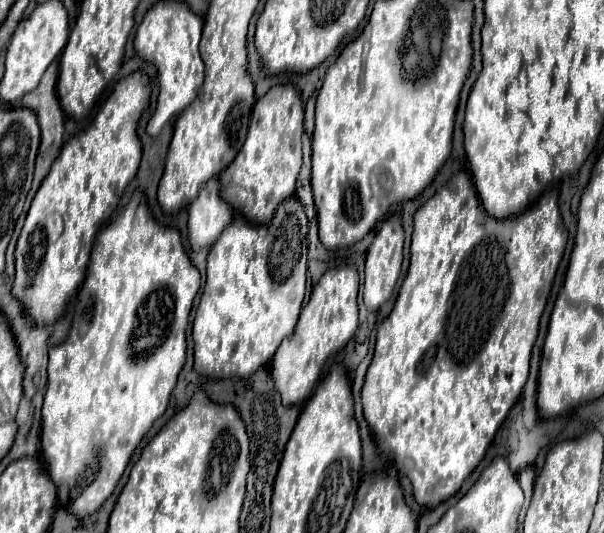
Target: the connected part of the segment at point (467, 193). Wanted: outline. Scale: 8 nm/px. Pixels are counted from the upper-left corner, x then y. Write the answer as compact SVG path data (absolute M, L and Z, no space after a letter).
M458 172L450 178L448 184L444 184L442 190L436 190L434 196L414 214L414 232L412 232L412 246L410 246L410 268L408 274L400 286L400 292L396 296L394 308L390 316L380 324L374 344L374 358L368 366L364 388L362 388L362 406L364 406L364 418L374 432L378 446L382 450L382 456L408 476L414 488L414 500L420 506L434 508L440 502L448 500L458 492L462 482L468 478L468 474L478 466L478 462L484 458L486 448L490 446L498 426L504 422L510 408L516 404L516 400L522 394L522 388L528 378L528 366L530 366L530 354L532 346L538 336L538 322L544 312L546 300L552 290L552 280L558 270L558 264L564 256L566 248L566 228L562 224L560 208L558 208L558 190L546 190L528 210L514 218L490 218L476 196L476 190L472 186L472 180L466 172Z

